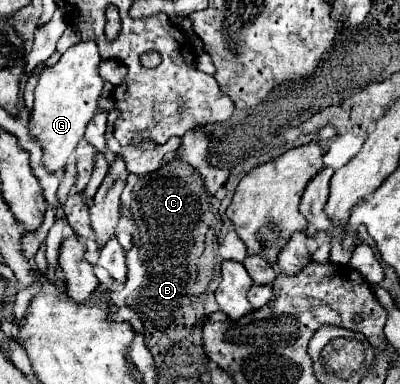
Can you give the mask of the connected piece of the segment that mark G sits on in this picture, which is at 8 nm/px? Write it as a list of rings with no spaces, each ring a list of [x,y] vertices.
[[[78,43],[70,47],[54,67],[44,69],[38,77],[28,129],[30,137],[42,147],[42,165],[48,173],[56,173],[66,167],[72,151],[84,137],[86,125],[98,109],[96,101],[104,85],[104,79],[98,73],[100,61],[96,43]]]

